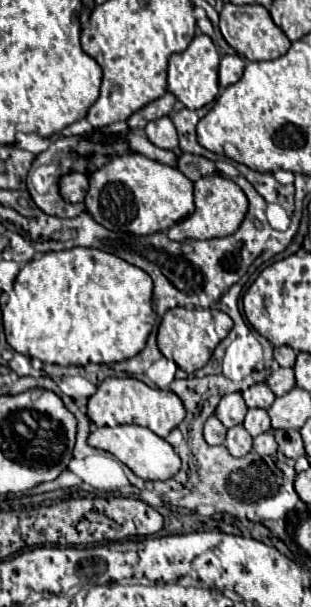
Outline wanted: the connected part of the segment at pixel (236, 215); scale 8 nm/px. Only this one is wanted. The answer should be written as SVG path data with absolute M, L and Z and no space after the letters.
M209 174L203 176L195 182L195 212L183 220L179 220L177 224L173 224L167 230L167 236L171 240L183 242L187 238L197 238L197 240L205 240L205 238L217 238L217 236L229 236L233 234L239 224L243 222L245 214L247 214L247 198L243 194L243 190L229 178L223 178L219 174Z

